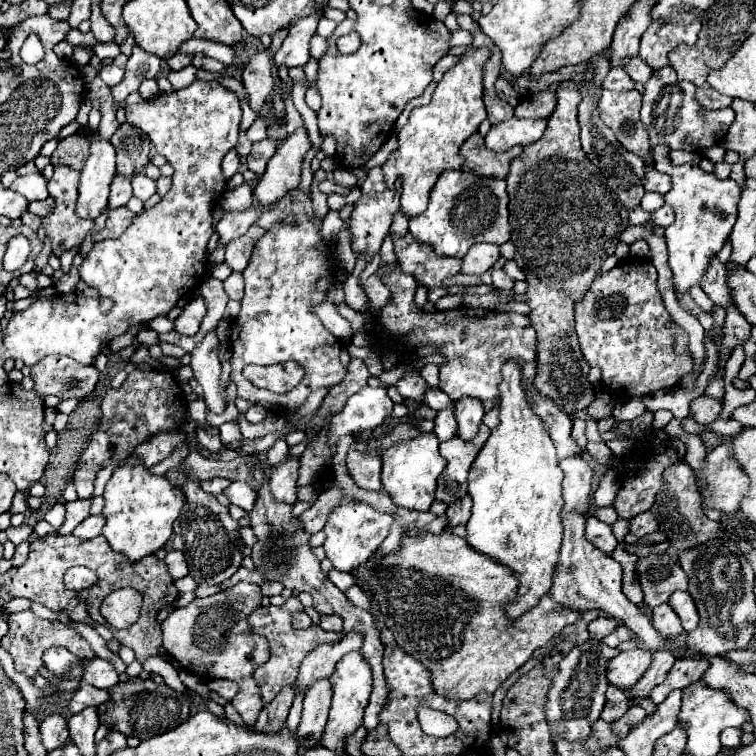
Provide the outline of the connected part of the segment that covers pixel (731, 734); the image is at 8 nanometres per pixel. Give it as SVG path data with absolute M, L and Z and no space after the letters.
M728 728L722 732L722 744L728 748L738 748L742 744L742 730L740 728Z

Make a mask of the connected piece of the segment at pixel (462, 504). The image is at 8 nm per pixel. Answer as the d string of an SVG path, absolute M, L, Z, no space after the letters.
M464 496L462 500L456 500L454 504L450 504L446 510L446 516L450 516L450 528L446 532L450 532L452 526L466 524L470 514L472 514L470 510L472 510L472 498L470 496Z

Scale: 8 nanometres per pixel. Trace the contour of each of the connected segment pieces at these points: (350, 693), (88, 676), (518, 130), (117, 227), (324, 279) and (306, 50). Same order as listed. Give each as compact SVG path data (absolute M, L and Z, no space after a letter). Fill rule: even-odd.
M350 652L346 654L338 664L334 674L330 676L330 684L334 690L332 696L332 706L330 706L330 716L324 728L324 734L320 738L320 744L324 748L330 748L336 754L346 754L346 738L350 734L354 734L360 726L362 726L362 718L364 718L364 708L368 704L370 698L370 690L372 690L372 670L366 664L362 652Z
M82 658L82 682L96 688L112 688L118 684L118 674L114 666L102 658Z
M510 118L494 124L486 136L486 148L492 152L506 152L512 146L528 146L536 142L546 130L546 120Z
M126 206L110 210L110 212L108 212L108 220L106 220L104 230L102 230L100 234L96 234L94 240L100 242L100 240L106 240L106 238L118 238L118 236L122 236L122 232L130 226L132 218L134 218L134 214L132 214Z
M300 190L288 192L288 196L284 196L282 202L278 202L276 206L284 212L290 212L292 216L288 216L286 224L274 226L266 232L264 238L258 240L250 266L242 272L246 294L242 298L242 310L232 328L230 378L238 388L238 398L250 404L270 402L280 408L298 408L310 392L322 386L340 384L346 368L340 364L338 358L338 352L342 350L340 340L322 326L320 318L312 314L310 308L312 304L326 300L326 288L334 278L332 250L326 246L324 240L320 240L322 220L314 216L310 196ZM286 360L294 360L306 370L300 384L290 392L268 392L250 384L242 376L242 368L246 364L278 364Z
M312 12L310 16L298 18L292 26L290 32L280 46L280 50L274 56L276 64L286 64L288 68L292 66L304 66L310 58L310 38L316 34L316 26L324 14L322 12Z

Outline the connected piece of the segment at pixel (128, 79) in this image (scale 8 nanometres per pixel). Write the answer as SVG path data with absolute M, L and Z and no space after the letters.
M134 46L132 56L128 58L128 64L126 64L124 80L112 88L114 100L116 102L124 102L126 96L130 96L132 92L138 90L142 80L156 78L158 72L160 72L160 62L162 60L158 60L156 56L150 56L148 52L142 52L140 48Z

